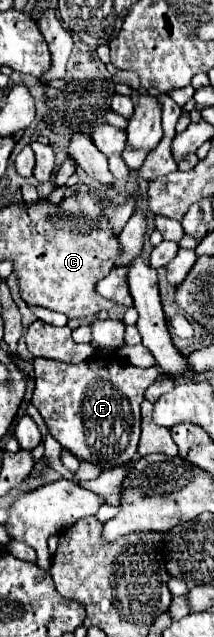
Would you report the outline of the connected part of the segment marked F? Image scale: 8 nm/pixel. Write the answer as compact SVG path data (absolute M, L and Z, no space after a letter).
M93 354L89 360L81 364L67 364L49 358L35 358L35 392L33 404L39 410L41 418L45 420L51 436L69 452L73 452L79 460L87 460L99 464L101 468L113 468L127 464L137 454L139 444L139 426L141 426L141 412L139 406L145 400L145 390L159 380L161 370L157 366L151 368L137 368L117 354Z

